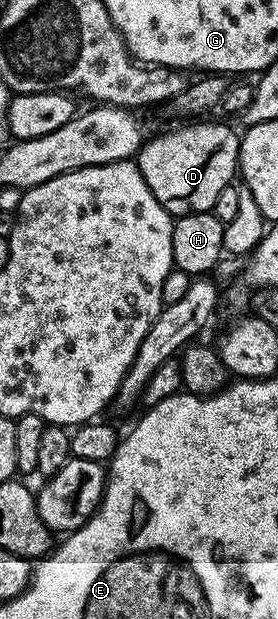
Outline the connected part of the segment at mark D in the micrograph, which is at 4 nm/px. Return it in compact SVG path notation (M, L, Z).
M211 120L183 124L180 130L171 130L152 142L150 139L139 148L137 165L145 184L149 184L153 196L172 216L214 211L217 196L232 185L231 177L236 177L240 135L219 122L207 121Z

